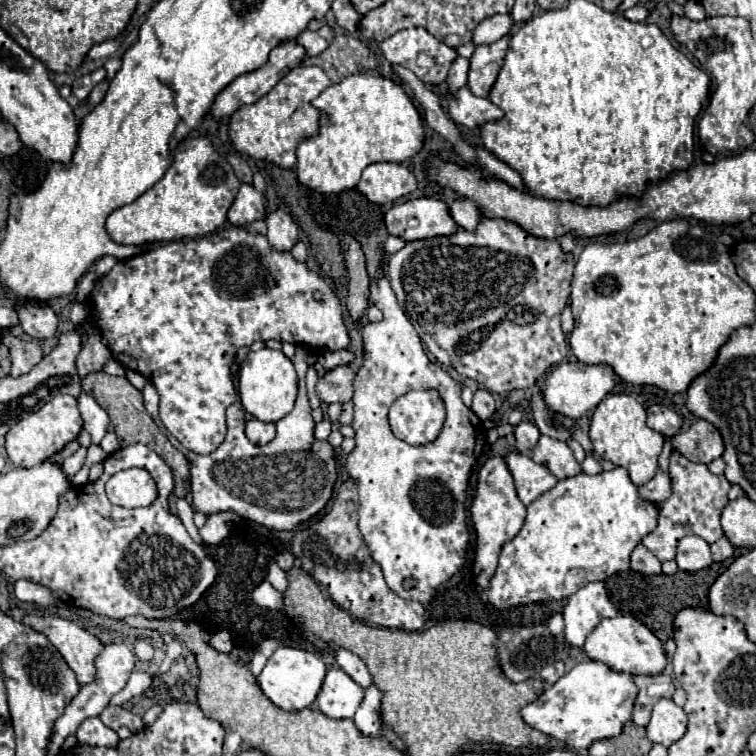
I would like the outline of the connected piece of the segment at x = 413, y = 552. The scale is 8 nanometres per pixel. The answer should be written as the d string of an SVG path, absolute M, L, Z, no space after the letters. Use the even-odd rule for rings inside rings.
M382 277L382 279L376 281L376 283L372 283L372 287L370 287L370 303L374 303L374 305L384 313L384 319L382 319L380 323L368 323L368 325L364 325L364 329L362 329L364 361L362 361L362 367L358 369L358 373L356 373L356 379L354 379L354 397L352 397L352 401L354 401L354 421L352 421L352 427L354 427L354 431L356 431L356 437L354 437L354 439L356 439L356 447L354 447L354 451L346 457L346 471L348 471L348 475L352 477L352 481L354 481L356 489L358 489L358 495L360 495L360 509L358 509L360 531L362 531L362 535L364 535L366 545L368 545L370 551L372 551L372 559L382 567L384 579L386 579L388 587L390 587L394 593L398 593L400 597L404 597L404 599L420 601L420 603L426 605L426 603L432 599L436 587L438 587L440 583L444 583L446 579L450 579L450 577L462 567L462 563L464 563L466 547L468 547L468 543L470 543L470 531L468 531L468 525L466 525L466 489L468 489L468 479L470 479L470 473L472 473L472 467L476 465L476 459L478 459L478 455L480 455L480 451L482 451L482 445L484 445L484 441L486 441L486 439L484 439L484 433L486 433L486 431L484 431L482 421L474 415L474 411L468 409L468 407L462 403L458 381L456 381L452 375L448 375L440 365L432 363L432 361L426 357L424 347L422 347L422 341L420 341L420 335L416 333L416 329L414 329L414 325L410 323L408 315L400 309L400 305L398 305L398 301L396 301L396 297L394 297L394 293L392 293L390 283L388 283L386 277ZM414 389L436 389L436 391L440 393L442 401L444 401L444 405L446 405L446 419L444 419L444 425L442 425L440 435L438 435L434 441L430 441L428 445L418 445L418 447L408 445L406 441L394 437L394 433L392 433L392 429L390 429L390 423L388 423L388 409L390 409L390 405L392 405L398 397L402 397L404 393L414 391Z

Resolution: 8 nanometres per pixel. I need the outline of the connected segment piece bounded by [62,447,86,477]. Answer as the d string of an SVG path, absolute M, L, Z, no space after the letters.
M80 447L74 455L70 455L68 459L62 461L62 469L64 469L64 473L70 475L70 477L76 475L78 469L84 465L84 459L86 459L86 447Z

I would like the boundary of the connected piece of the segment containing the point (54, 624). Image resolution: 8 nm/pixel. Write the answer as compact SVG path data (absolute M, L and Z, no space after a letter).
M26 615L24 623L34 627L36 631L42 631L50 639L50 643L62 653L70 669L76 673L80 685L94 681L96 677L94 659L98 657L100 649L104 649L104 643L96 635L78 627L74 621L62 619L58 615L48 617Z

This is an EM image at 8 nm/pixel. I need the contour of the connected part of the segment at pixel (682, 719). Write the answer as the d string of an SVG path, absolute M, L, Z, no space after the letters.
M660 699L652 709L650 723L646 725L648 739L652 743L670 747L686 733L686 725L688 725L688 717L684 709L678 707L672 699Z

